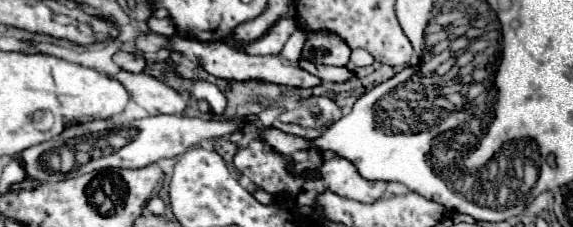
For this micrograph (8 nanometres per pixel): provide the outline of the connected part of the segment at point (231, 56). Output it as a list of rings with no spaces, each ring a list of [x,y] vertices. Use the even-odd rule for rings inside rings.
[[[143,33],[135,39],[135,49],[139,49],[141,53],[157,53],[159,49],[171,49],[181,53],[185,59],[197,63],[199,67],[203,67],[209,75],[217,77],[217,79],[227,79],[227,81],[259,81],[259,83],[275,83],[275,85],[287,85],[287,87],[317,87],[321,85],[321,79],[303,71],[301,67],[285,67],[281,63],[281,59],[277,55],[247,55],[241,51],[231,49],[229,45],[221,43],[221,41],[197,41],[197,39],[185,39],[179,35],[167,37],[167,35],[159,35],[159,33]]]

